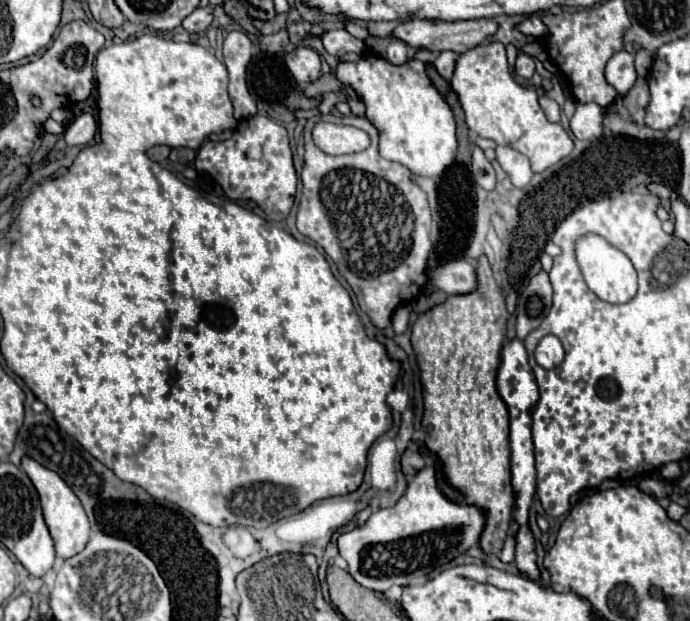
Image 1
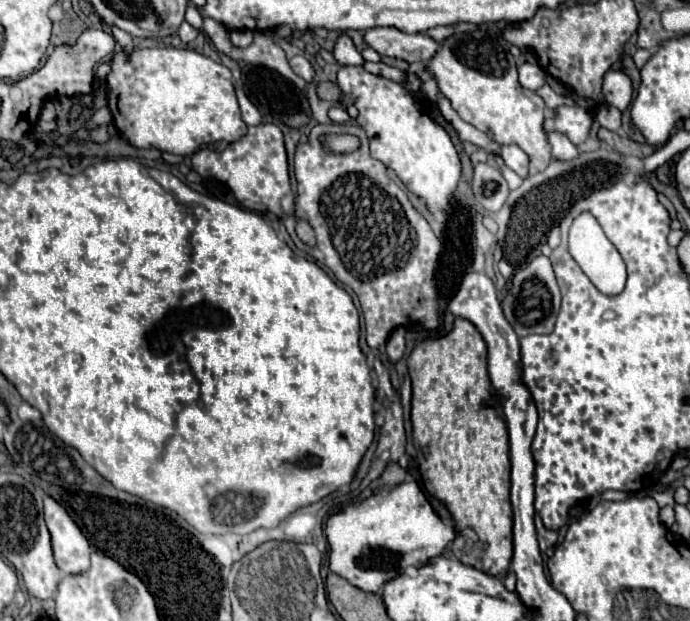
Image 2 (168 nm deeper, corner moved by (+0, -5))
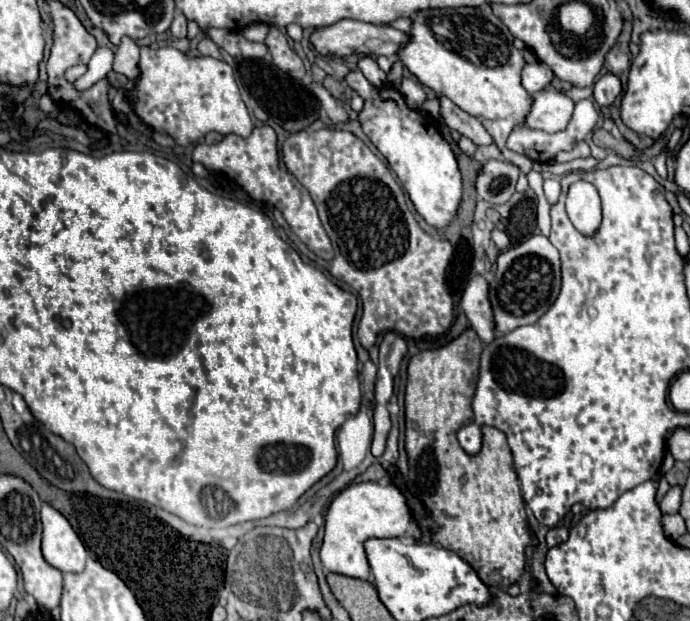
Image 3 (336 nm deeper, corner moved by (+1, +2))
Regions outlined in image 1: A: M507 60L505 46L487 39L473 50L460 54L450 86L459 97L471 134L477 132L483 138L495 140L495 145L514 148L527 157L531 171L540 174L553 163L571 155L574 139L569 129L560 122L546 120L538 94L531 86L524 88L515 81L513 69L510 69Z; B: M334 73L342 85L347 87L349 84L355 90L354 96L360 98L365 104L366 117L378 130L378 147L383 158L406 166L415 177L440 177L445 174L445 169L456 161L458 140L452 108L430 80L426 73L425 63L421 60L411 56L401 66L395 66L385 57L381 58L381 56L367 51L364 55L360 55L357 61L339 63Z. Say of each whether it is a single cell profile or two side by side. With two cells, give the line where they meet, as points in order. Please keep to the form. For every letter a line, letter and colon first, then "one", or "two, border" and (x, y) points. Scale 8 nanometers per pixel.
A: one
B: one

